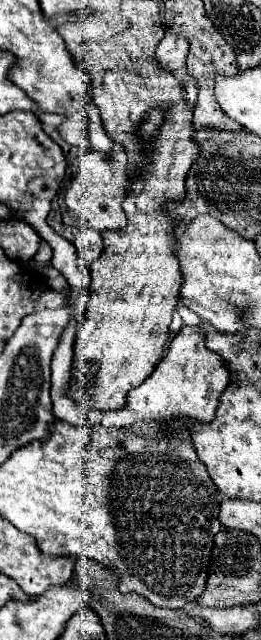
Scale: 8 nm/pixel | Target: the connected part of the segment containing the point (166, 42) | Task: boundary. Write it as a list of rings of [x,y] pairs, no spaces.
[[[167,33],[165,39],[159,43],[157,47],[157,59],[159,63],[169,69],[169,71],[177,71],[185,67],[185,57],[189,51],[189,43],[187,39],[183,39],[181,35],[171,35]]]

